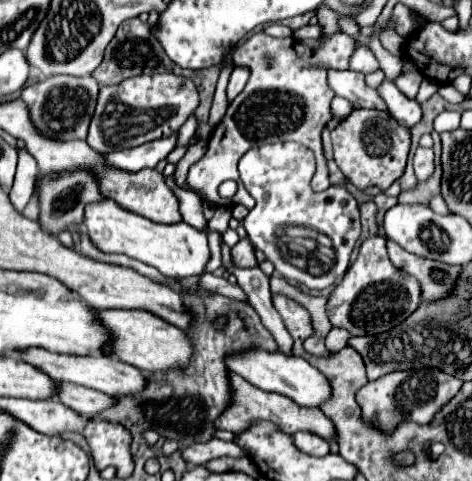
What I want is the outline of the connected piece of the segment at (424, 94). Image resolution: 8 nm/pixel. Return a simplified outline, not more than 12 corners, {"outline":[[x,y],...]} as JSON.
{"outline":[[433,80],[421,82],[417,102],[425,102],[439,88]]}

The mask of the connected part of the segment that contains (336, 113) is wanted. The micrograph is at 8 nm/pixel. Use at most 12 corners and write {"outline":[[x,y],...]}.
{"outline":[[335,96],[331,102],[331,114],[335,120],[353,112],[353,104]]}

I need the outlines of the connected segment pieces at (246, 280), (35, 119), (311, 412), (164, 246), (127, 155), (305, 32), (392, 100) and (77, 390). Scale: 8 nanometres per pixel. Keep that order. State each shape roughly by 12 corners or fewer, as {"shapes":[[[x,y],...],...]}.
{"shapes":[[[223,244],[223,266],[237,276],[247,302],[271,328],[279,350],[291,354],[291,336],[275,312],[269,276],[235,268]],[[51,76],[25,86],[33,126],[85,140],[99,84]],[[231,374],[233,402],[215,424],[243,432],[267,420],[287,434],[337,442],[319,408],[255,388]],[[113,200],[89,204],[89,238],[193,278],[211,258],[209,228],[157,224]],[[153,140],[139,148],[103,154],[111,168],[139,172],[155,168],[175,148],[171,140]],[[307,24],[295,30],[293,36],[301,38],[319,38],[323,34],[321,24]],[[391,80],[377,88],[395,120],[413,128],[421,108]],[[63,384],[59,400],[83,416],[117,404],[99,390]]]}

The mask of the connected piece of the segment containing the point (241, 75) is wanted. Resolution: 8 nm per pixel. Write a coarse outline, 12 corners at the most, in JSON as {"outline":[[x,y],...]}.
{"outline":[[233,68],[227,98],[229,102],[245,88],[249,70]]}

